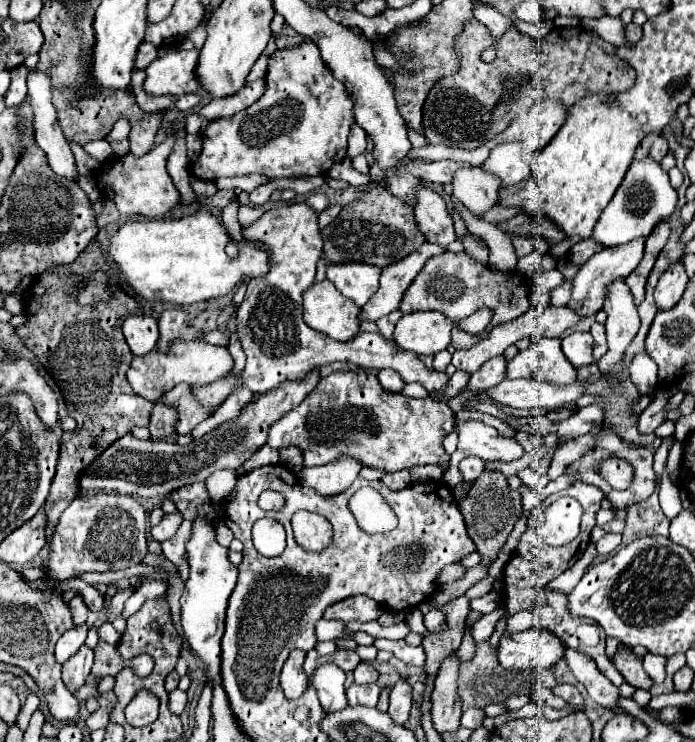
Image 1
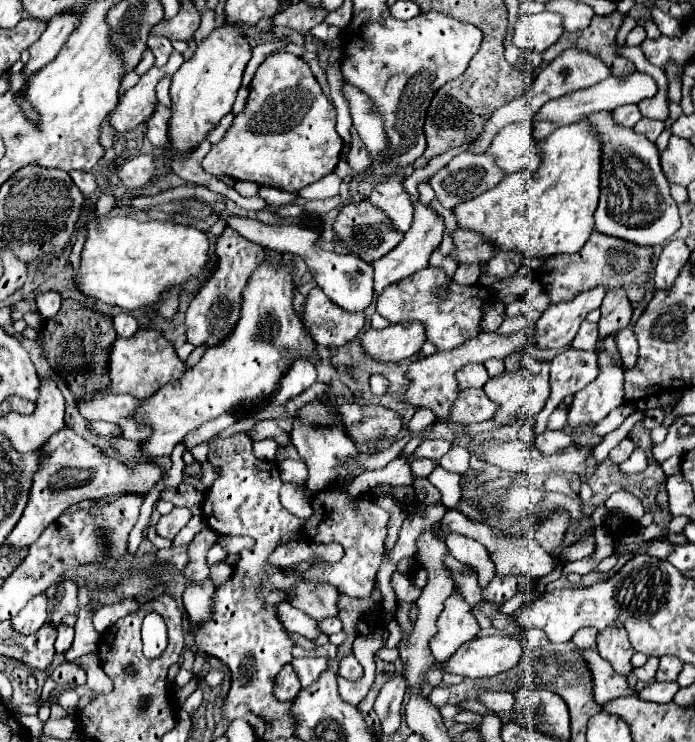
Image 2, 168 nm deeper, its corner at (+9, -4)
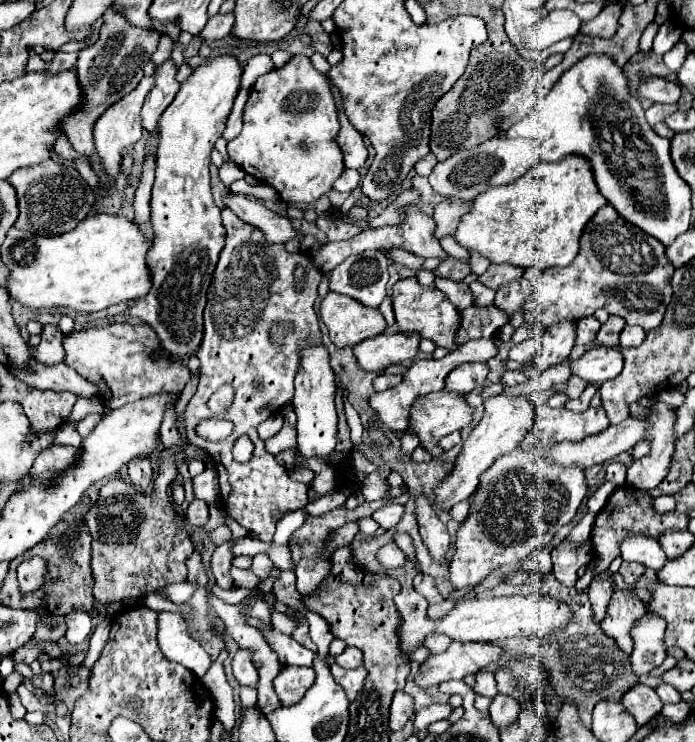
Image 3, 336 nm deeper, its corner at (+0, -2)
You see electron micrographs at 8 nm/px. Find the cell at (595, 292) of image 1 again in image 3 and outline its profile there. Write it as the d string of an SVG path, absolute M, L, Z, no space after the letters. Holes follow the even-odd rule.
M560 320L554 326L548 326L546 334L542 336L540 348L532 356L532 366L542 372L558 362L562 362L576 340L576 320Z

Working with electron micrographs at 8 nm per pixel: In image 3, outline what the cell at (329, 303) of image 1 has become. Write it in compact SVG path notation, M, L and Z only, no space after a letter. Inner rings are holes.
M328 292L322 300L320 318L330 332L330 340L338 348L356 346L358 342L386 330L380 310L360 306L360 302L336 292Z

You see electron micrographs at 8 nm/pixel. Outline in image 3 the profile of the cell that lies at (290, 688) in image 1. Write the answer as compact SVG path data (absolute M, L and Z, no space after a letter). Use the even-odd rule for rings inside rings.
M286 666L274 680L274 688L282 706L292 706L300 702L304 692L312 686L312 680L314 680L314 668Z

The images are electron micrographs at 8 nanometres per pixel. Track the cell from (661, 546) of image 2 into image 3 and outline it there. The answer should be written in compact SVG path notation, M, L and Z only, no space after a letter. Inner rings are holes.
M626 538L626 542L620 546L622 560L628 562L640 562L644 566L650 566L652 570L660 570L660 566L666 564L666 554L658 540L654 538Z

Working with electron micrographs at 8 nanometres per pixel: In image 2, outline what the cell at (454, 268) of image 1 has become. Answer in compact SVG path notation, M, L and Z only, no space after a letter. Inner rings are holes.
M425 268L397 284L385 288L377 298L377 312L391 324L399 322L421 322L425 326L425 336L437 346L439 352L453 350L465 340L479 334L479 322L483 316L483 306L493 300L491 290L485 286L461 286L453 278L447 278L439 268Z

